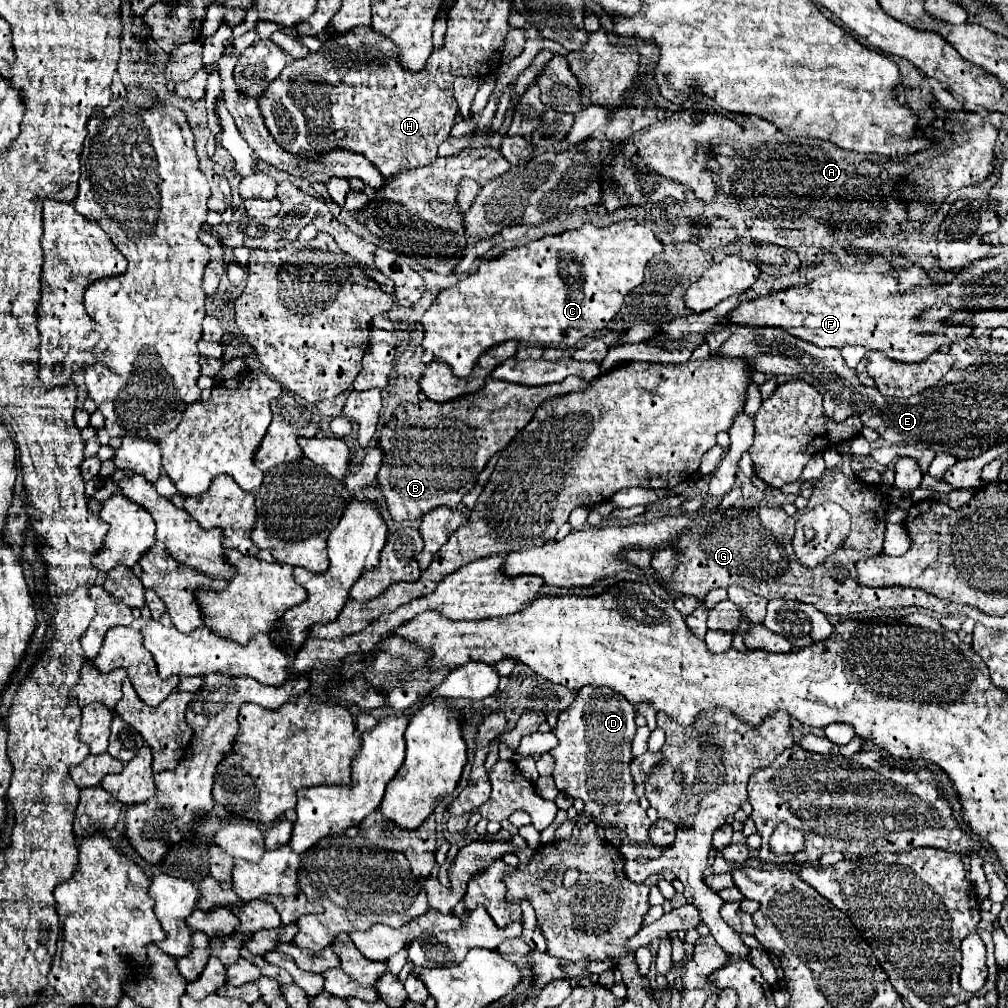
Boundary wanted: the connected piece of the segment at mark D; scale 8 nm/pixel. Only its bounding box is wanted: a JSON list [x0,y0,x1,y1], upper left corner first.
[550,686,652,844]

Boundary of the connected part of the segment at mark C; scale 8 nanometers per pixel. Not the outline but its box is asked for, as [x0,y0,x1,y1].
[422,220,662,378]

